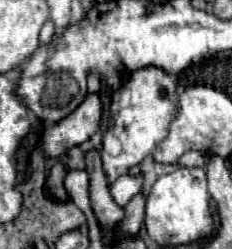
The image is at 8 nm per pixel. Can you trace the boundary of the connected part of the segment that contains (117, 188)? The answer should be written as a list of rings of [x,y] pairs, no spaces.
[[[123,175],[119,177],[113,185],[111,185],[111,195],[113,195],[113,201],[119,205],[119,207],[125,207],[127,201],[139,193],[141,189],[141,181],[143,177],[137,175],[137,177],[131,177],[131,175]]]

